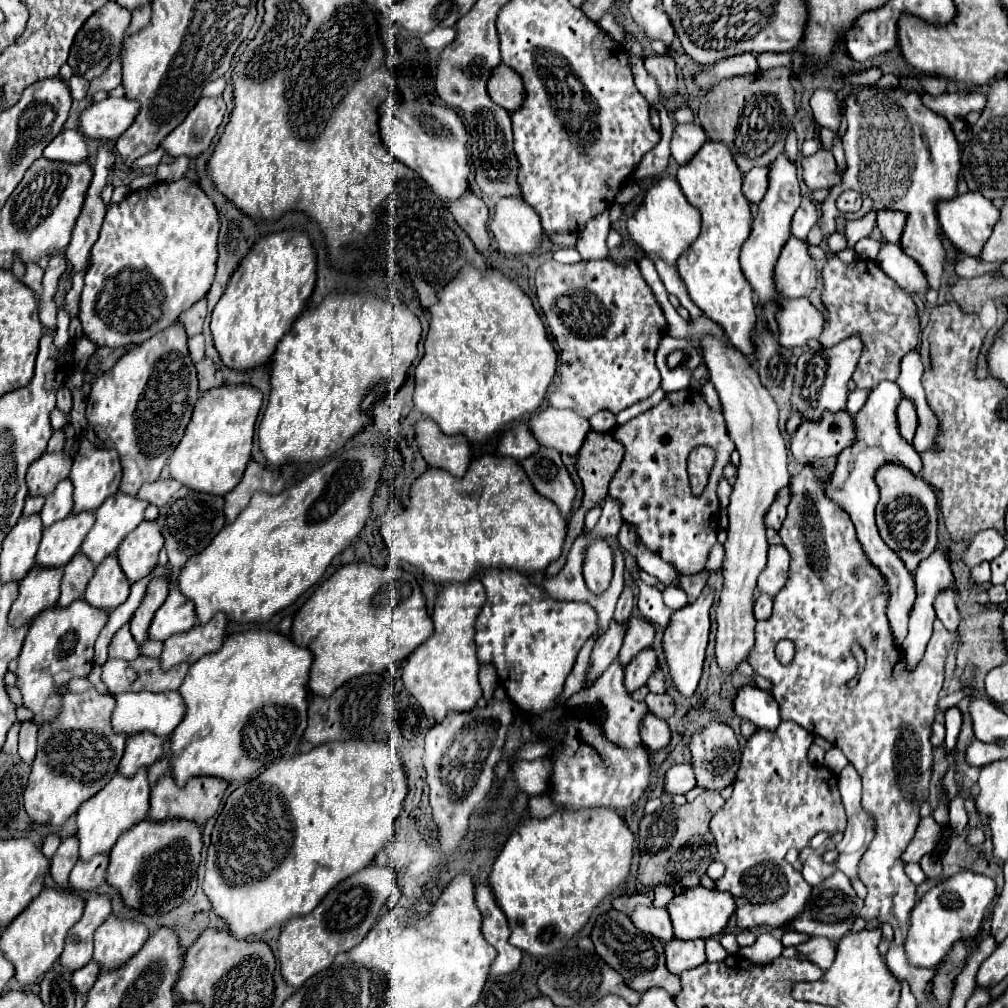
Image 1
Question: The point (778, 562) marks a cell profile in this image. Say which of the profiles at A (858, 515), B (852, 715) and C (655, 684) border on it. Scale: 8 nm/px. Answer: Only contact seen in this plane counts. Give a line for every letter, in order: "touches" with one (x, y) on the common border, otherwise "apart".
A: apart
B: touches (788, 568)
C: apart

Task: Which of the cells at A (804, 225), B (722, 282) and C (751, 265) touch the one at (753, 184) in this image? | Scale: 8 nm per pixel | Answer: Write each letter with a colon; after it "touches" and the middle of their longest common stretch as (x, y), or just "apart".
A: apart
B: touches (742, 192)
C: touches (767, 185)

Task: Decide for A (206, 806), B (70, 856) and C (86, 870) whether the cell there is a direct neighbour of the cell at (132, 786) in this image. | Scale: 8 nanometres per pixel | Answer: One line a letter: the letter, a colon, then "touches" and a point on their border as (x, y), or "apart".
A: touches (150, 801)
B: touches (78, 846)
C: touches (94, 856)

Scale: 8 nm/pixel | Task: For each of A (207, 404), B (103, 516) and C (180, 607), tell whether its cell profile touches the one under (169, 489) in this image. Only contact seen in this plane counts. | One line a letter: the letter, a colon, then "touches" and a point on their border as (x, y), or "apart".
A: touches (174, 479)
B: touches (142, 499)
C: apart

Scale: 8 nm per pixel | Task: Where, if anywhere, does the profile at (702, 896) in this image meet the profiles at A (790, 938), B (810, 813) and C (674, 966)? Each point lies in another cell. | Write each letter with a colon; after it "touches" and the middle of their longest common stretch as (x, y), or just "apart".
A: apart
B: touches (731, 896)
C: touches (689, 939)

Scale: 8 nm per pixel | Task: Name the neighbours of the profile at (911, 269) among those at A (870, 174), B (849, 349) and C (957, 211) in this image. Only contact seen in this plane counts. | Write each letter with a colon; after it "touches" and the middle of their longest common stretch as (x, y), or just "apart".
A: touches (916, 263)
B: apart
C: apart

